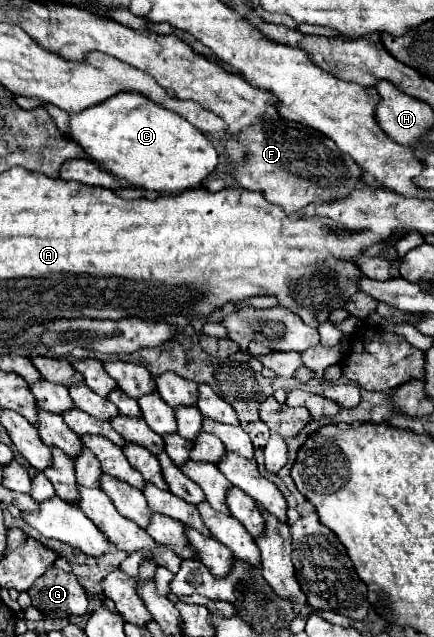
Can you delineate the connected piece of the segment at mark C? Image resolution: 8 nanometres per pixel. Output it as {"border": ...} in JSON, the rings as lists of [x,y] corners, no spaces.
{"border":[[[140,93],[114,95],[100,105],[70,115],[70,129],[72,139],[94,163],[146,191],[176,195],[202,183],[218,165],[218,151],[210,139],[180,115],[158,107]]]}

